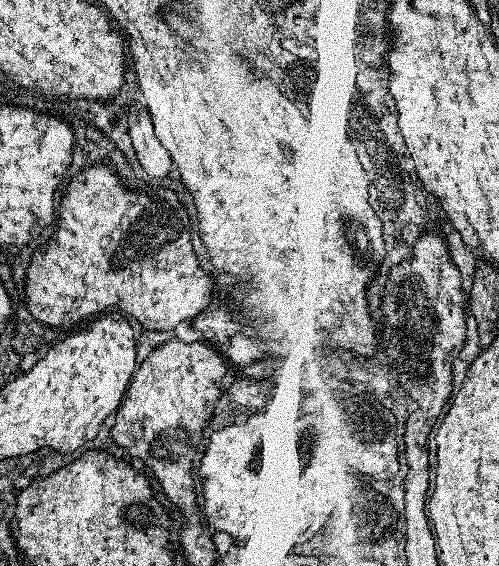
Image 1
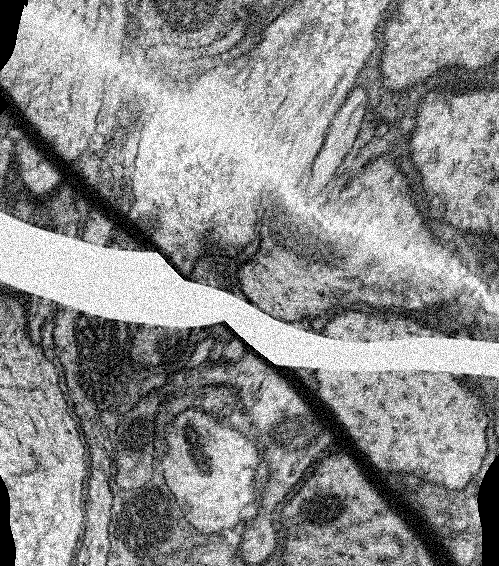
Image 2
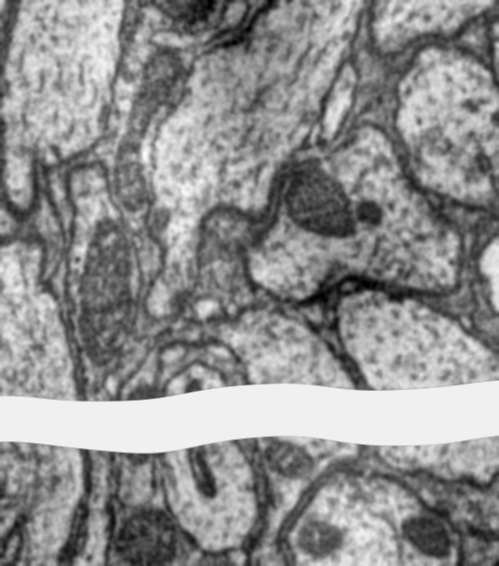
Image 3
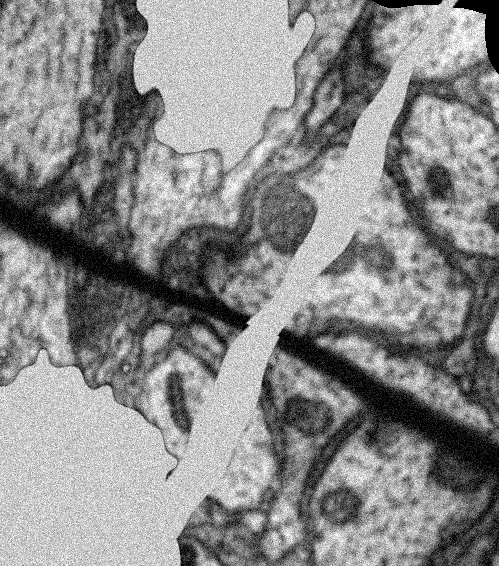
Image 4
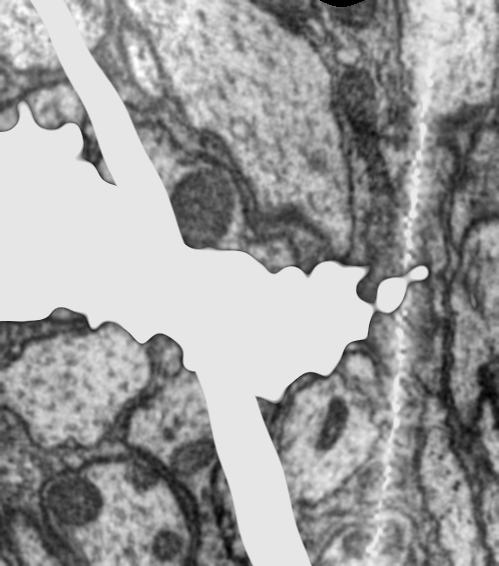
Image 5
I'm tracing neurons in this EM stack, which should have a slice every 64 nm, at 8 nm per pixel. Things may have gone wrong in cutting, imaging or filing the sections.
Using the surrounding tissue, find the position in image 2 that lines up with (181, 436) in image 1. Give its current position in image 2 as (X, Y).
(290, 429)

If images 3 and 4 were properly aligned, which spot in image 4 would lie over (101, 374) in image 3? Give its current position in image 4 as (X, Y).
(95, 365)

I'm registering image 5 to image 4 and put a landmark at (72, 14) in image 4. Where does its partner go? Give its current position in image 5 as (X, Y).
(422, 14)

